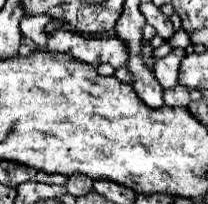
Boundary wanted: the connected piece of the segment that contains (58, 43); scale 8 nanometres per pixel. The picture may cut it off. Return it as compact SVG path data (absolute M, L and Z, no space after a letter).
M58 29L48 39L48 51L52 53L66 53L74 59L80 59L88 65L102 65L110 63L114 69L124 67L128 53L120 39L116 37L98 37L98 39L86 39L78 33L72 33L68 29Z

